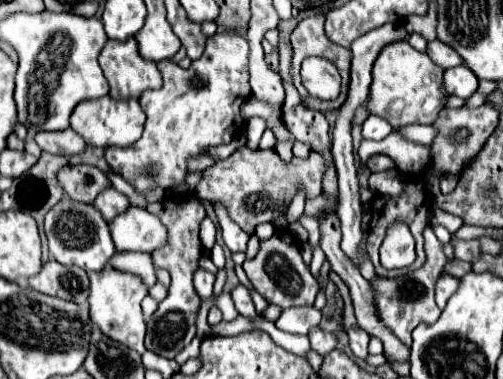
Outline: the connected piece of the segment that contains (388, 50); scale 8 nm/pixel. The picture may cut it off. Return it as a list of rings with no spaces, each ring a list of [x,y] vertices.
[[[406,39],[394,41],[386,45],[372,69],[372,85],[370,85],[370,113],[386,119],[394,129],[424,123],[430,125],[436,121],[440,109],[446,105],[446,93],[442,85],[444,71],[426,55],[416,51]]]

